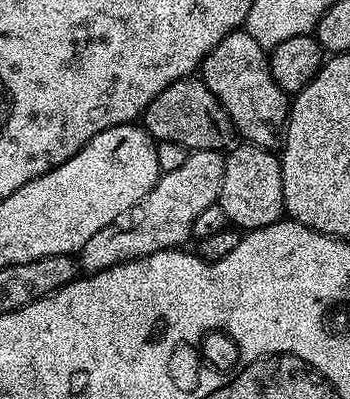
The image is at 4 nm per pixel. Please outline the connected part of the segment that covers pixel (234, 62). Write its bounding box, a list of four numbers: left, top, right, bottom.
[200,30,292,150]

